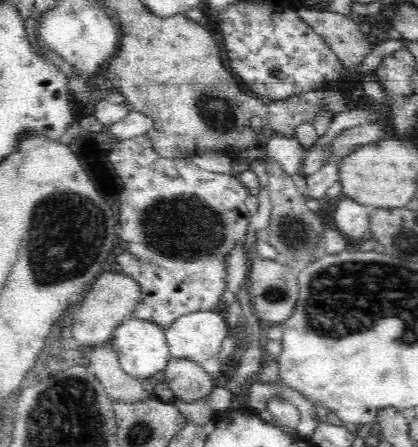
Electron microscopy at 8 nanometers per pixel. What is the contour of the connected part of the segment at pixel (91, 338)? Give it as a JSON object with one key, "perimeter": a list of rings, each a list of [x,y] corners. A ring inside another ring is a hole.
{"perimeter":[[[108,270],[108,272],[102,272],[85,292],[86,294],[82,295],[84,298],[82,308],[74,312],[78,316],[74,320],[72,335],[77,344],[88,348],[108,344],[116,328],[133,317],[132,312],[140,302],[140,284],[124,272]]]}

